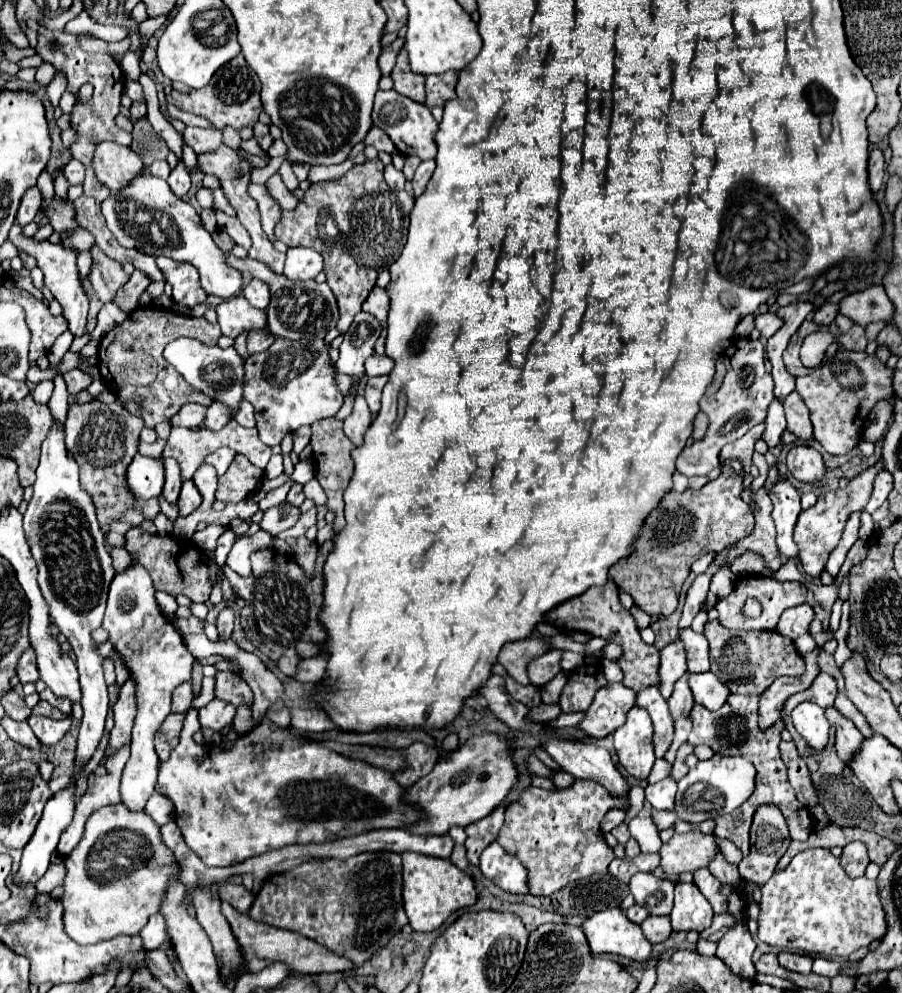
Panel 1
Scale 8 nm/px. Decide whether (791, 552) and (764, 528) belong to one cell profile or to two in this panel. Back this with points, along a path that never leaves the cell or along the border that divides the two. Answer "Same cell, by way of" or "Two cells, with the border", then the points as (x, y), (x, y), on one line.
Two cells, with the border (769, 489), (768, 495), (771, 499), (771, 502), (773, 503), (772, 517), (776, 526), (776, 545), (778, 546), (780, 553)

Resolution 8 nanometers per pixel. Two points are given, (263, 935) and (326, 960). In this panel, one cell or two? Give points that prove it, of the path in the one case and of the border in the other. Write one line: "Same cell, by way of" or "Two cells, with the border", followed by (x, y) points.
Same cell, by way of (269, 938), (296, 958)

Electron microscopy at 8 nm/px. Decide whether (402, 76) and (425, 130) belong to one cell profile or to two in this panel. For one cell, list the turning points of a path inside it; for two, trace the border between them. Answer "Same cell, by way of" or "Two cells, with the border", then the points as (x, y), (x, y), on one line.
Two cells, with the border (393, 89), (396, 93), (402, 94), (407, 98), (411, 98), (411, 100), (415, 100), (415, 102), (425, 103)

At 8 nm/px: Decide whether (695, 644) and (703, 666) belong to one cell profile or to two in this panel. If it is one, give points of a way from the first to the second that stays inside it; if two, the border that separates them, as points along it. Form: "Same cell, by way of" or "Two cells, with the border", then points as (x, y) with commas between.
Same cell, by way of (701, 653)

